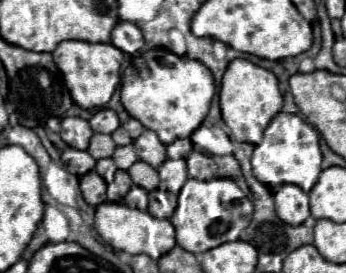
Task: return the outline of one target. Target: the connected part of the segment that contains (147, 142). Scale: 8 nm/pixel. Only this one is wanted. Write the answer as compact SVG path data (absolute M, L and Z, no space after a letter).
M144 130L140 138L134 140L134 148L136 148L138 158L148 162L154 168L158 168L166 160L166 146L160 142L156 132L152 130Z

